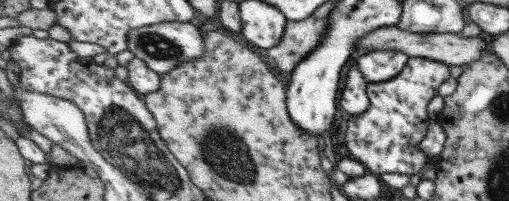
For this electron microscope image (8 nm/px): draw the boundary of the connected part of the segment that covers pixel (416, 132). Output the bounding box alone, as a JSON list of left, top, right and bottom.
[344,57,451,176]

